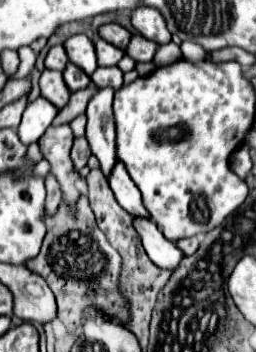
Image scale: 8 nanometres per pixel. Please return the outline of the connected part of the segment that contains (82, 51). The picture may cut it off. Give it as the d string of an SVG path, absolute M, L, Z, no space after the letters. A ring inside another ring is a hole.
M72 35L64 43L64 49L68 53L68 59L80 69L84 69L84 73L92 75L96 71L98 63L96 63L96 53L94 53L94 43L88 37Z

